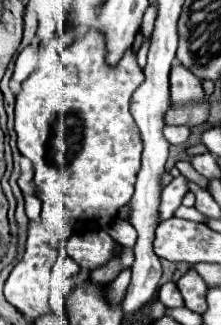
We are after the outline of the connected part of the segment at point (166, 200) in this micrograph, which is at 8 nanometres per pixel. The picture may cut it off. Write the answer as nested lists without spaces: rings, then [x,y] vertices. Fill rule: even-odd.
[[[176,177],[164,187],[162,203],[160,203],[160,221],[174,215],[174,211],[182,205],[182,199],[186,193],[188,193],[188,179],[186,177]]]

